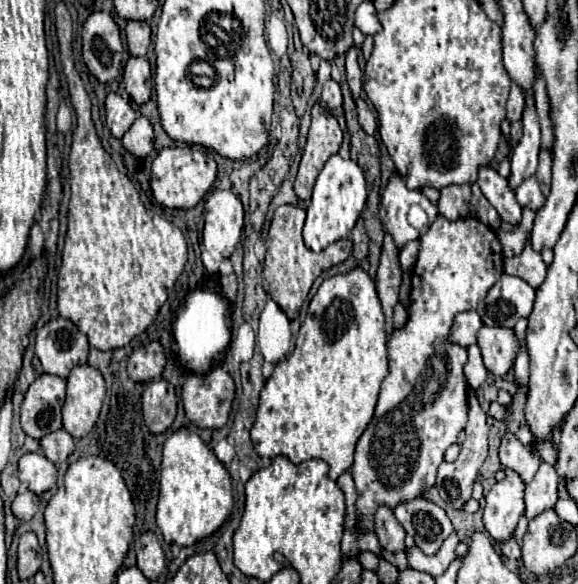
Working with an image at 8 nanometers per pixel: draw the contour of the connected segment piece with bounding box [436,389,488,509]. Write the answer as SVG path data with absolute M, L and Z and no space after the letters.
M468 389L468 425L464 429L466 433L466 441L460 449L460 455L454 463L442 463L438 469L438 489L440 489L440 497L444 501L454 501L454 509L462 509L466 505L466 501L472 497L472 485L478 477L478 471L482 467L484 461L484 451L488 449L488 423L486 423L486 413L482 411L476 393L472 389Z

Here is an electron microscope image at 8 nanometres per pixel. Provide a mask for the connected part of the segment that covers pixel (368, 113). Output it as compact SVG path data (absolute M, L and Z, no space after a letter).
M356 101L356 109L358 109L358 121L360 121L360 127L368 133L368 135L374 135L376 133L376 115L374 111L368 107L366 101Z

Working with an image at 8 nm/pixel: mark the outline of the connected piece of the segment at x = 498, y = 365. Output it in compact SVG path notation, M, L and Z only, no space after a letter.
M482 327L476 335L476 343L482 351L486 369L492 375L504 377L512 367L518 351L518 339L514 331L504 327Z

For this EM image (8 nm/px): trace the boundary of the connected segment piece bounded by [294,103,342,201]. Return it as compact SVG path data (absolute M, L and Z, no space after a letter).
M318 103L312 107L312 125L308 131L308 143L302 153L298 175L294 181L294 191L302 201L310 201L314 181L324 167L326 159L338 153L342 145L342 129L336 117L332 117Z

